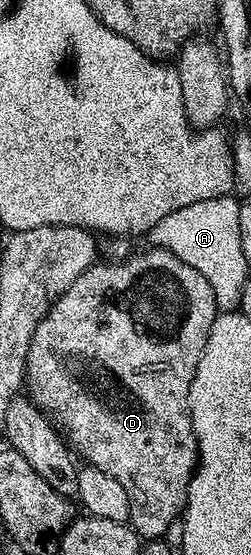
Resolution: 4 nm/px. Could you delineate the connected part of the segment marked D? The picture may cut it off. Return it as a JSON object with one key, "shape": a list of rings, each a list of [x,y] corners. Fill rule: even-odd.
{"shape":[[[148,248],[142,253],[130,252],[128,257],[109,263],[113,265],[94,263],[89,266],[87,271],[83,271],[83,275],[79,275],[67,288],[62,289],[61,296],[54,300],[53,304],[49,306],[49,310],[46,311],[45,318],[33,329],[25,359],[23,381],[27,386],[28,396],[34,404],[55,418],[56,424],[63,430],[64,436],[67,438],[68,444],[75,450],[76,456],[78,458],[81,456],[80,460],[86,465],[99,467],[99,471],[111,475],[111,479],[119,479],[123,491],[127,491],[127,503],[131,503],[128,524],[135,530],[138,537],[161,539],[164,538],[173,521],[182,516],[185,500],[189,494],[189,481],[197,467],[197,440],[189,418],[189,388],[199,359],[203,355],[207,335],[219,310],[211,284],[199,271],[195,271],[193,267],[183,263],[183,260],[176,258],[167,249]]]}

